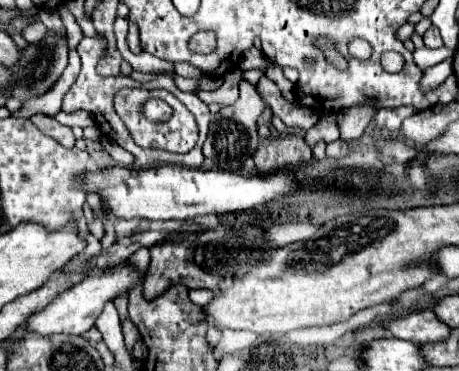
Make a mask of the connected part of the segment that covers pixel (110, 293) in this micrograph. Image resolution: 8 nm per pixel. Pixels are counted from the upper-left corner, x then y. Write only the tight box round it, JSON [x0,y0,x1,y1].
[26,264,146,336]

